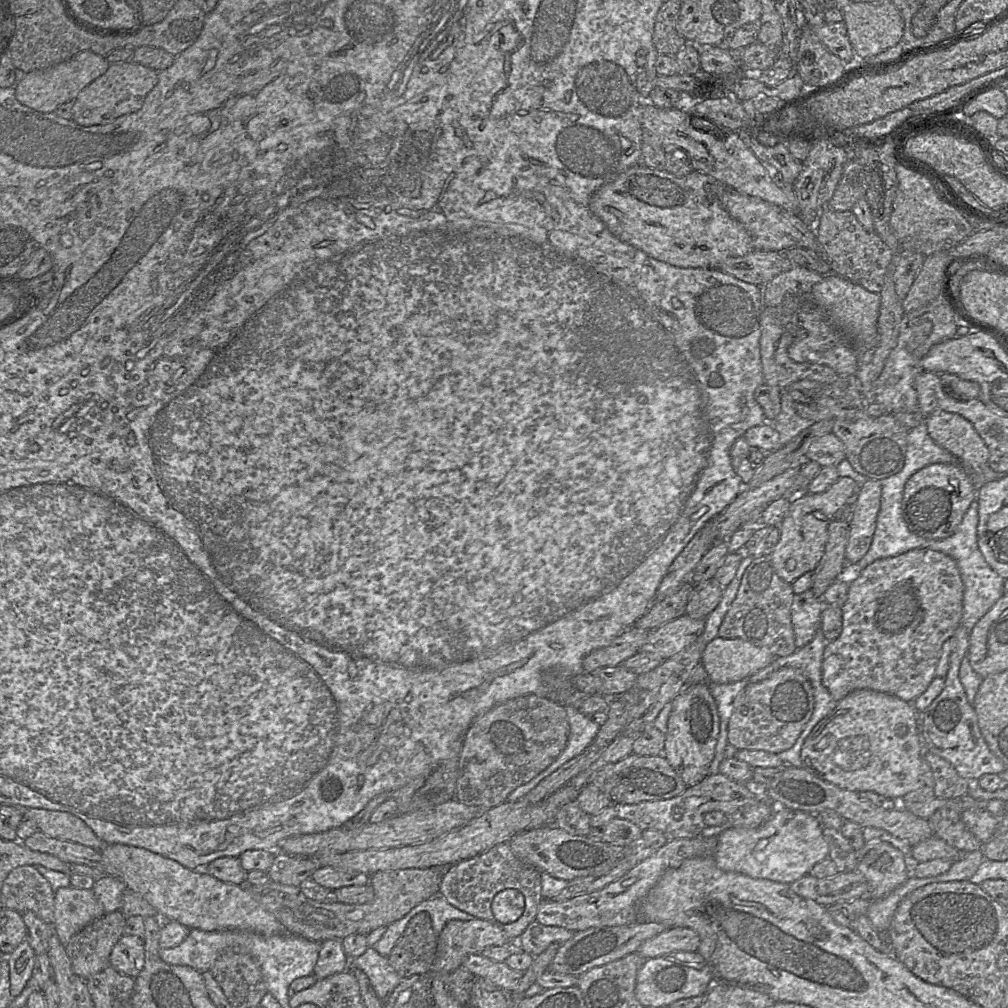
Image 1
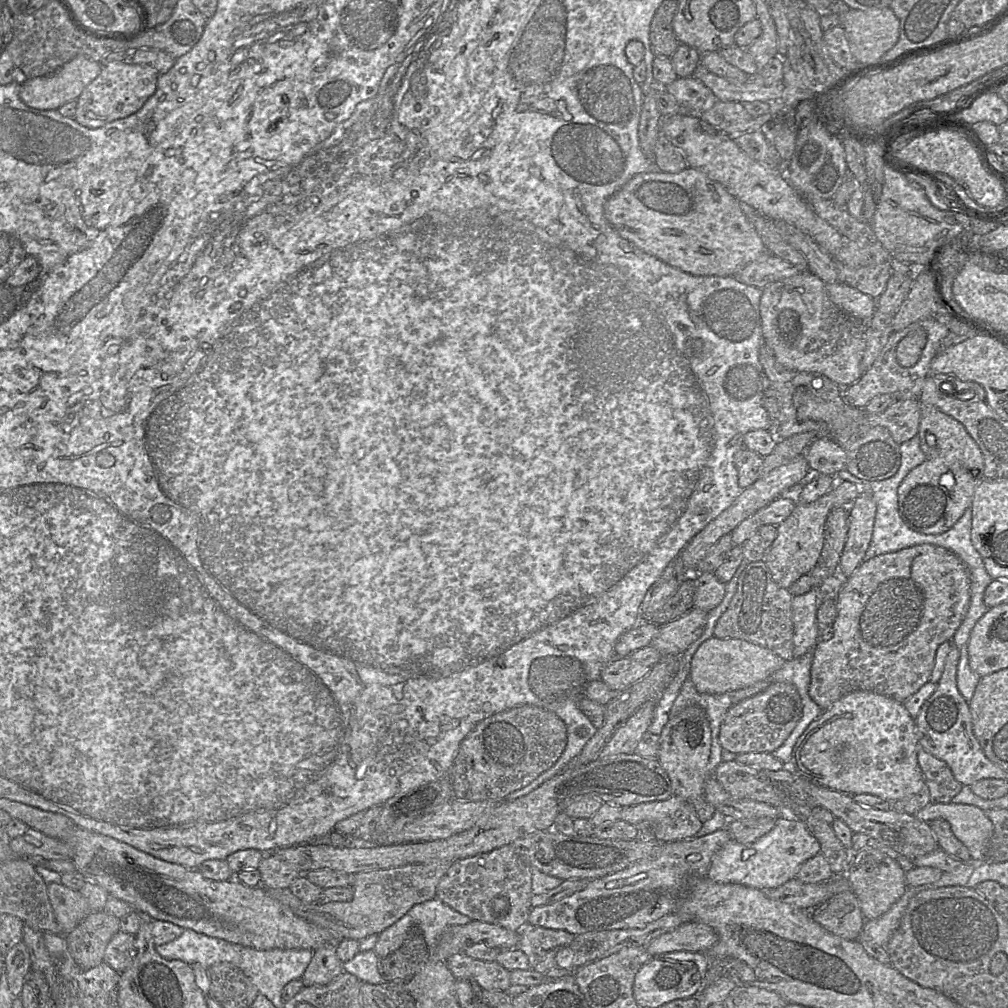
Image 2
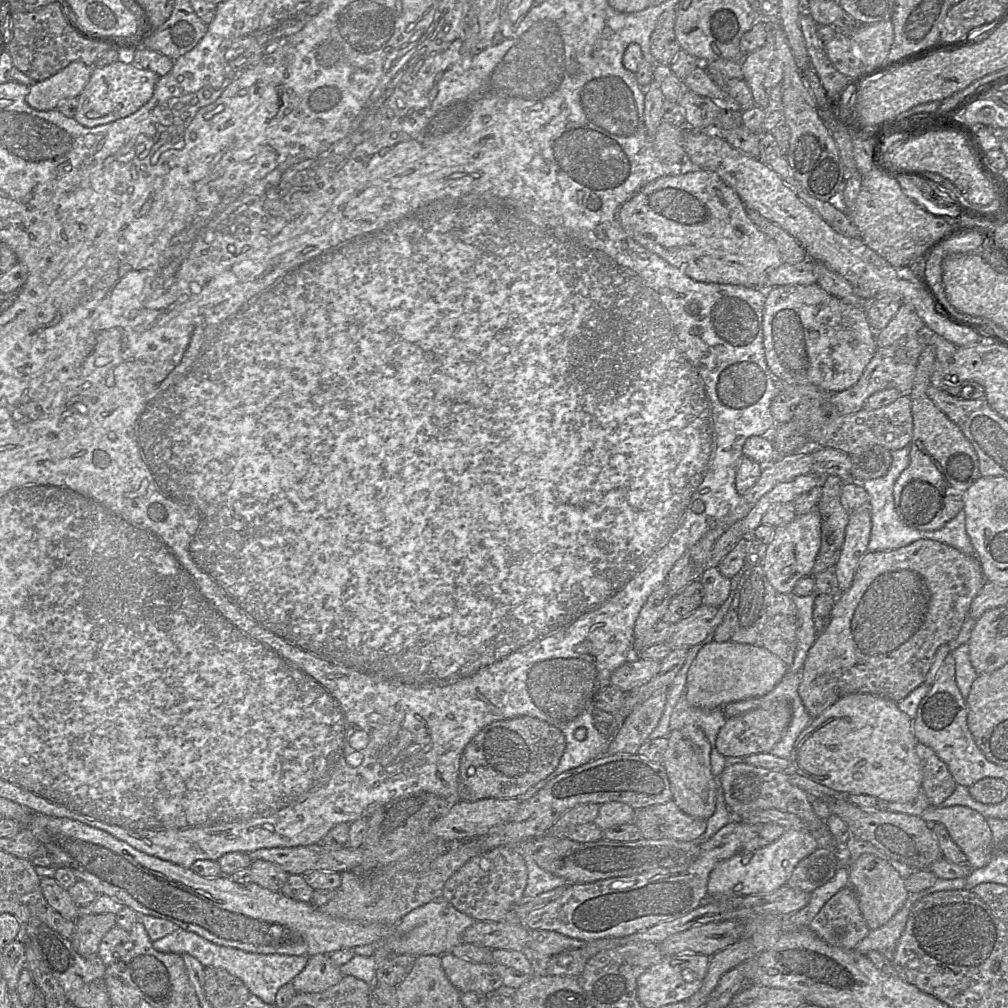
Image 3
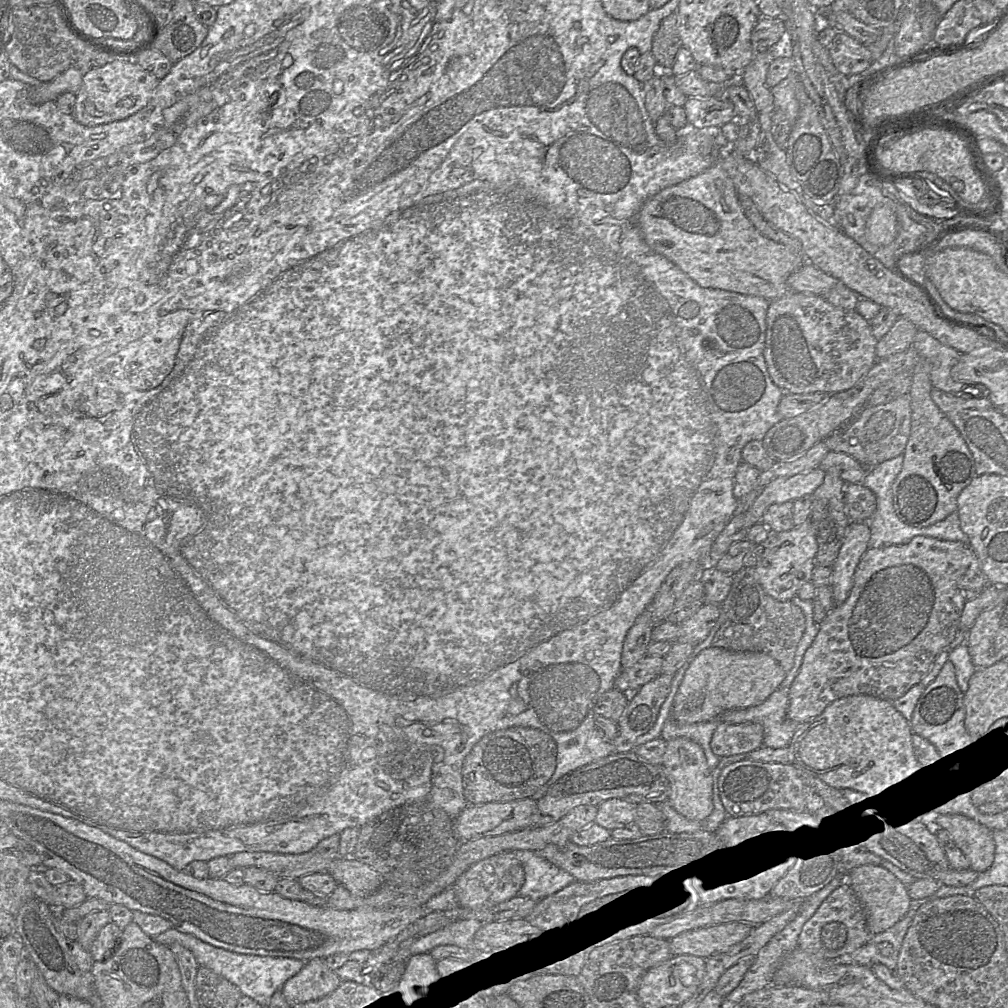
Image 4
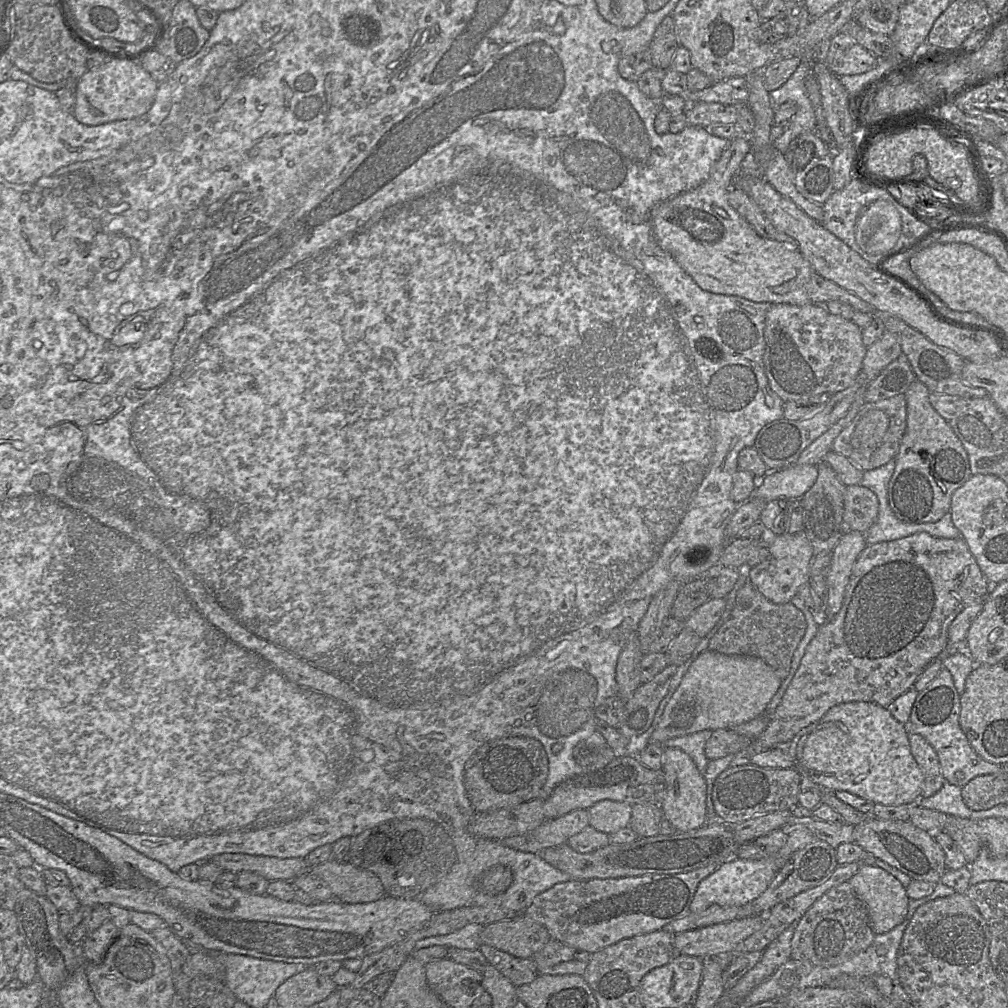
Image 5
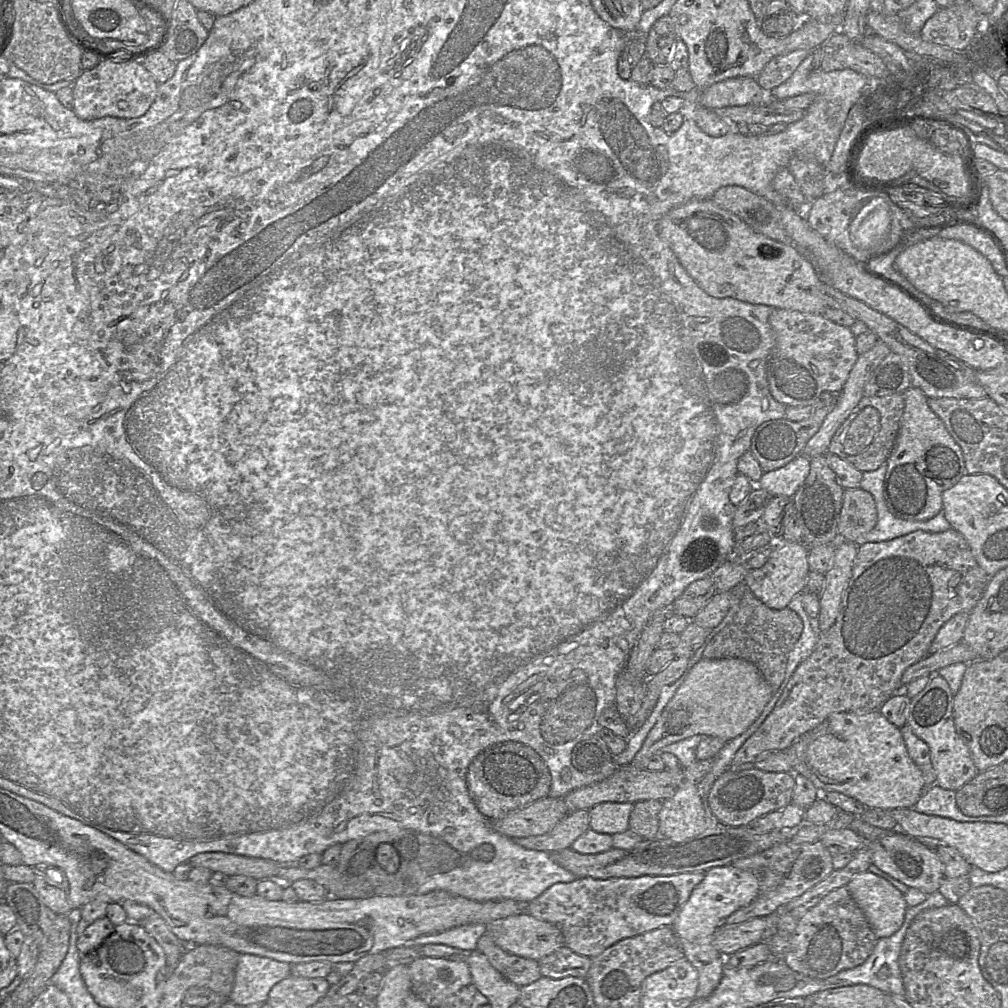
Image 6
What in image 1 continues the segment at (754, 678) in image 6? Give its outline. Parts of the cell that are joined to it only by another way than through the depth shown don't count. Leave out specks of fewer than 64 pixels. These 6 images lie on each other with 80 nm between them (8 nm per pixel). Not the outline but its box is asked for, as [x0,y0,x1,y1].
[701,636,775,684]

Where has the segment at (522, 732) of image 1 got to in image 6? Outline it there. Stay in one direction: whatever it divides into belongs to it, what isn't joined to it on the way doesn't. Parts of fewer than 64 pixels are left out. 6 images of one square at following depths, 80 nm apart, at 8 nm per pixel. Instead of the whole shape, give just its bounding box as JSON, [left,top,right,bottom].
[467,742,551,821]

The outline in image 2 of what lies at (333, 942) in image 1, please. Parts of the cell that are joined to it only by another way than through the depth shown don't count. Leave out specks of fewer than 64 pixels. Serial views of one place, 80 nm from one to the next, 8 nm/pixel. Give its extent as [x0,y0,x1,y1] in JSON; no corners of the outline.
[301,944,343,987]

